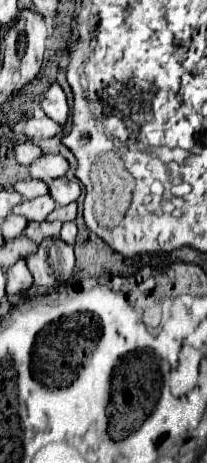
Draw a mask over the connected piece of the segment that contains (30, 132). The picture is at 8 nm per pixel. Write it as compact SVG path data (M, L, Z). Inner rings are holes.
M28 117L24 123L24 135L30 139L50 139L56 133L62 131L60 125L56 125L52 119L48 117Z

